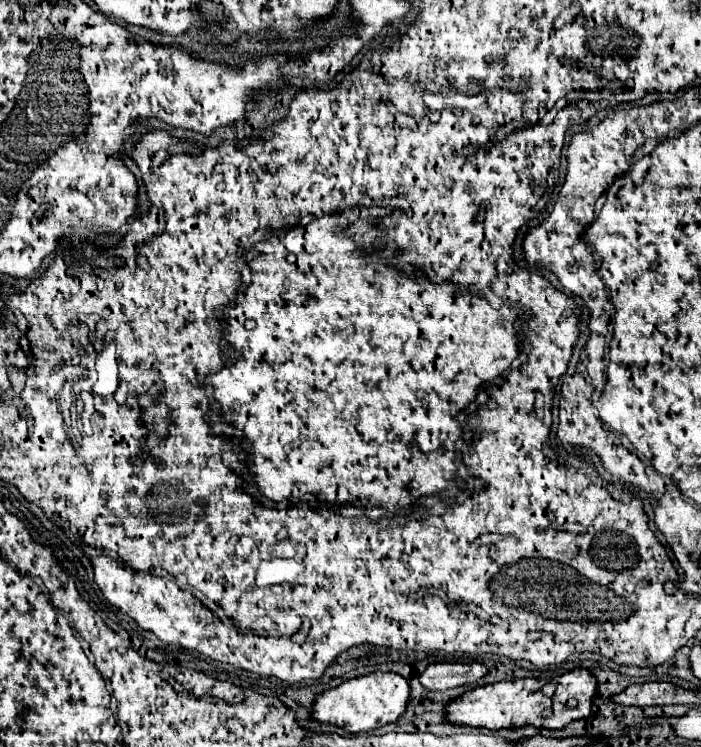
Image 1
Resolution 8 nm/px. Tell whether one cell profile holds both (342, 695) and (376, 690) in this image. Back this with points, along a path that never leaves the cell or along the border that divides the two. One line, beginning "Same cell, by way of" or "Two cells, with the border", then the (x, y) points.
Same cell, by way of (360, 692)

